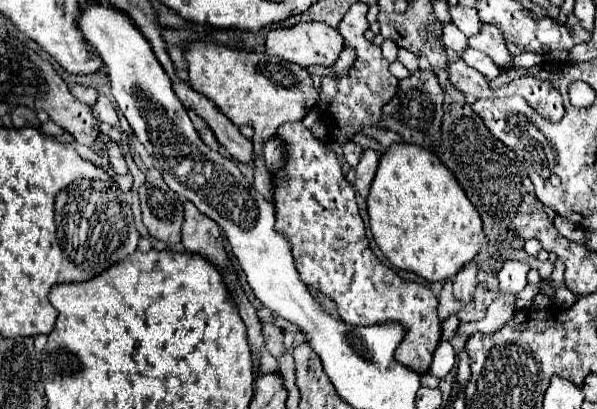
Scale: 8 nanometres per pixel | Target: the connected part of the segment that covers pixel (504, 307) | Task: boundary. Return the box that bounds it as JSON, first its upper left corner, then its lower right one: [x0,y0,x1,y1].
[455,295,515,339]

